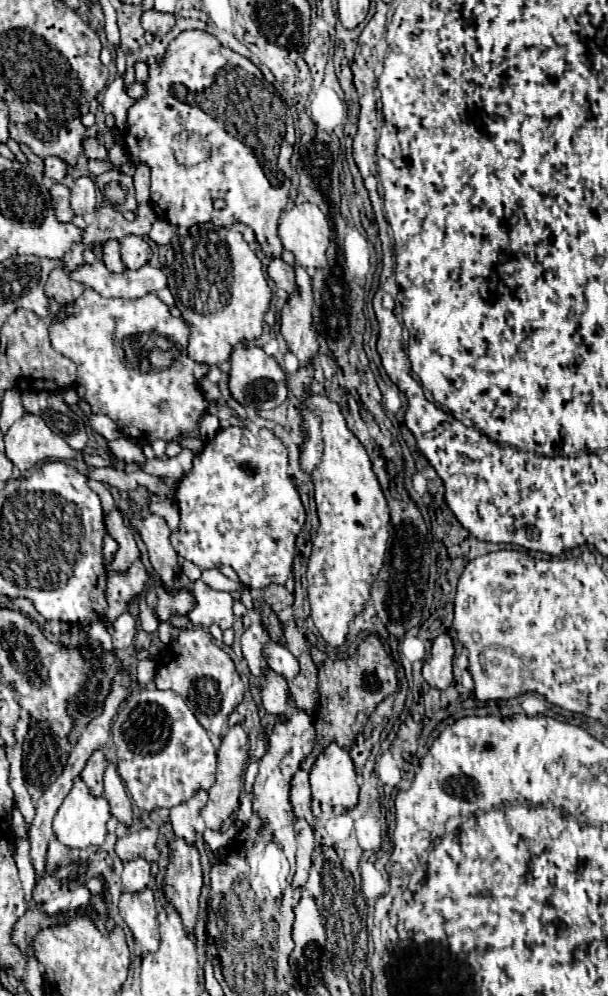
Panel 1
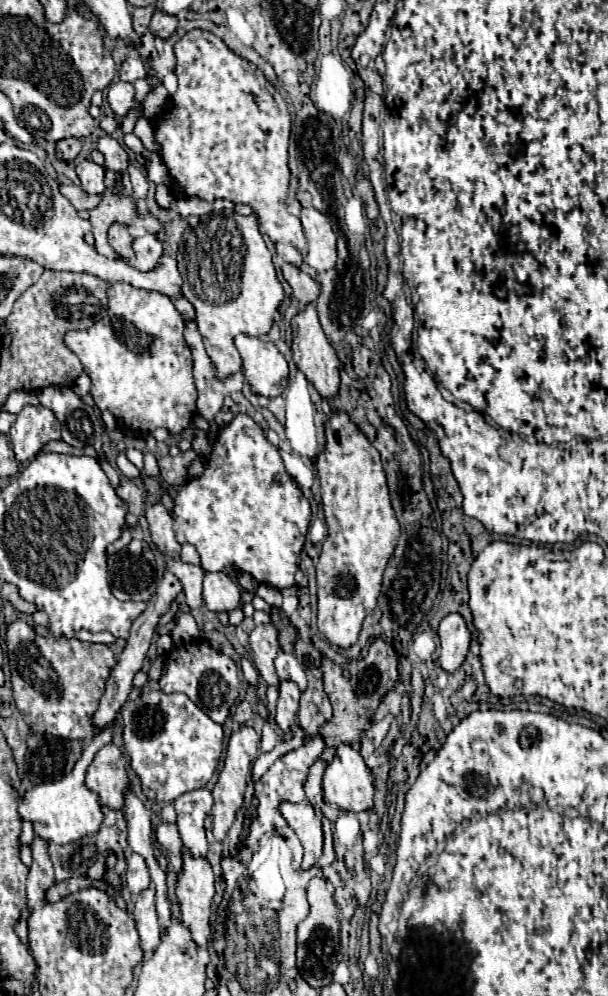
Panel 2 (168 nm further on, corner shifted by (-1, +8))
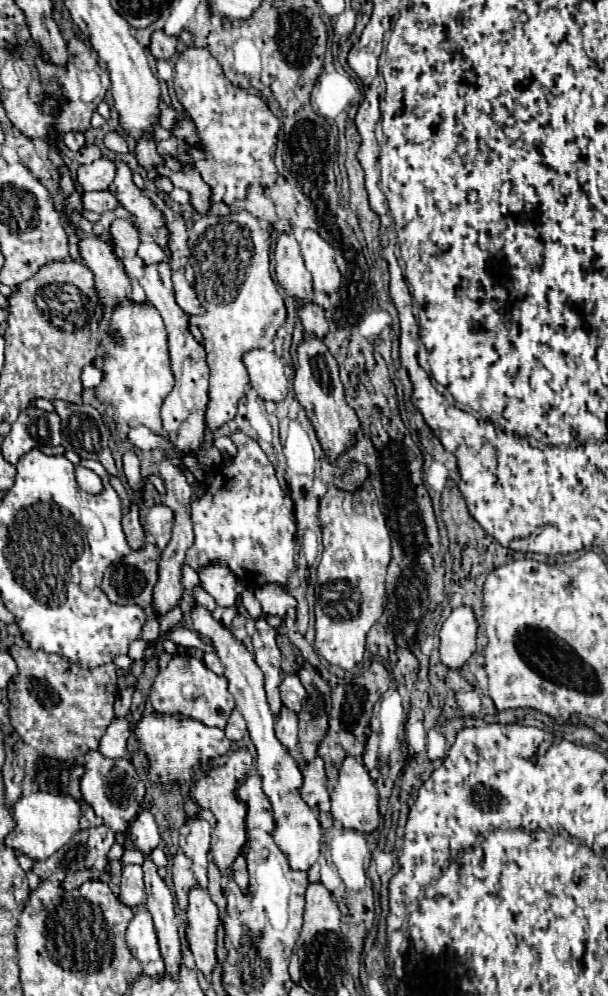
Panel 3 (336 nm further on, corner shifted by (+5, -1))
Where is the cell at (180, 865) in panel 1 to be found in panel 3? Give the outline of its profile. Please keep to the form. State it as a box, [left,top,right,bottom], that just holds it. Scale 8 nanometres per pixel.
[186,886,220,980]

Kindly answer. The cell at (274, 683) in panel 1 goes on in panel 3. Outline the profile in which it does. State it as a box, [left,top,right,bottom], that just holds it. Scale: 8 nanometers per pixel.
[276,708,298,750]

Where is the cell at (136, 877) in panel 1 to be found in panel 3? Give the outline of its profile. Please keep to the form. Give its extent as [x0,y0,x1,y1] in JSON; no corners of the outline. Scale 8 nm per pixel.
[120,864,146,908]

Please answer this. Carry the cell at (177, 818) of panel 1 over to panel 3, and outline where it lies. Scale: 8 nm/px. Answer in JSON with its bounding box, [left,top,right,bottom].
[180,818,210,888]

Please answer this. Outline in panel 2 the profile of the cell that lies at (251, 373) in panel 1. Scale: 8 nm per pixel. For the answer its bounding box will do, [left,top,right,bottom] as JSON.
[236,335,288,397]

